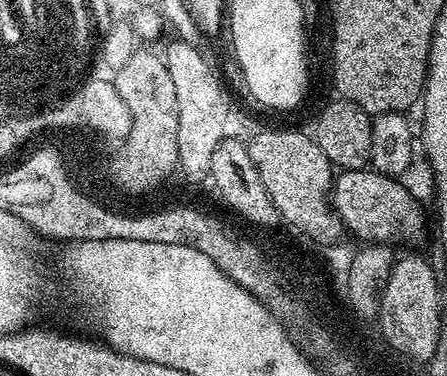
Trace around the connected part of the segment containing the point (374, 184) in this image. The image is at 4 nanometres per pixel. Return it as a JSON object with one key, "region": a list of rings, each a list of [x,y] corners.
{"region":[[[370,169],[362,171],[340,170],[334,176],[331,188],[331,206],[339,214],[339,220],[343,222],[344,228],[351,231],[359,241],[370,241],[375,245],[396,245],[395,243],[411,243],[423,231],[423,211],[419,208],[417,200],[411,196],[411,191],[407,187],[402,187],[398,178],[390,175],[382,175]]]}

